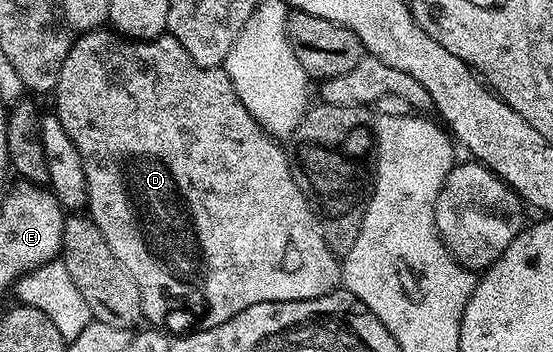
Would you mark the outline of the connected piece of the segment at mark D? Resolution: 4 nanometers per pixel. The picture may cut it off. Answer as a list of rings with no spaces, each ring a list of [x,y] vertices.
[[[99,27],[94,28],[92,32],[84,32],[81,36],[78,36],[76,42],[71,46],[67,58],[63,58],[63,66],[59,70],[59,82],[55,89],[55,97],[57,96],[55,114],[59,118],[63,130],[67,130],[67,138],[71,138],[71,142],[75,142],[75,150],[79,150],[79,158],[83,162],[83,174],[87,178],[87,198],[89,199],[87,215],[90,220],[95,222],[95,226],[99,226],[103,238],[107,238],[107,246],[111,250],[111,254],[115,254],[115,258],[119,258],[119,262],[128,270],[131,278],[135,278],[135,286],[139,286],[141,291],[142,317],[146,321],[149,319],[148,323],[152,327],[164,330],[166,333],[188,334],[191,332],[202,332],[208,328],[219,326],[223,322],[235,318],[235,314],[247,310],[247,306],[255,306],[259,302],[295,302],[296,300],[306,300],[307,298],[323,298],[327,294],[338,291],[343,284],[341,275],[342,261],[339,259],[338,253],[333,252],[329,248],[329,244],[325,240],[325,235],[321,229],[321,223],[311,210],[307,198],[303,198],[303,194],[293,177],[293,171],[289,168],[289,158],[286,149],[282,145],[280,148],[277,145],[280,143],[270,136],[269,133],[263,131],[259,126],[259,122],[255,122],[255,118],[247,110],[247,106],[243,106],[243,102],[239,102],[239,94],[235,94],[235,86],[231,86],[231,78],[225,72],[224,67],[200,68],[187,54],[187,50],[183,50],[183,46],[179,46],[177,39],[168,34],[156,36],[153,40],[130,40],[116,30],[105,31],[104,27]]]

